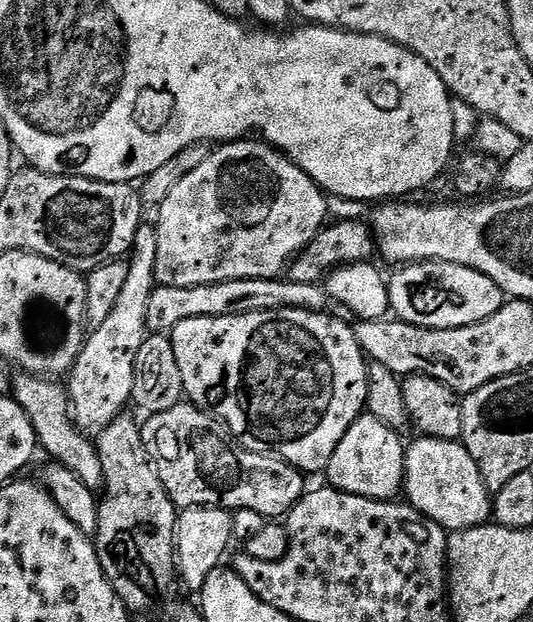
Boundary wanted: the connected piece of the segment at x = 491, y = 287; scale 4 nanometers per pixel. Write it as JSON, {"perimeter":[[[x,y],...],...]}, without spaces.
{"perimeter":[[[434,260],[405,264],[398,270],[401,271],[394,278],[388,279],[392,313],[402,322],[423,328],[463,328],[495,316],[507,301],[495,280],[459,264]]]}

